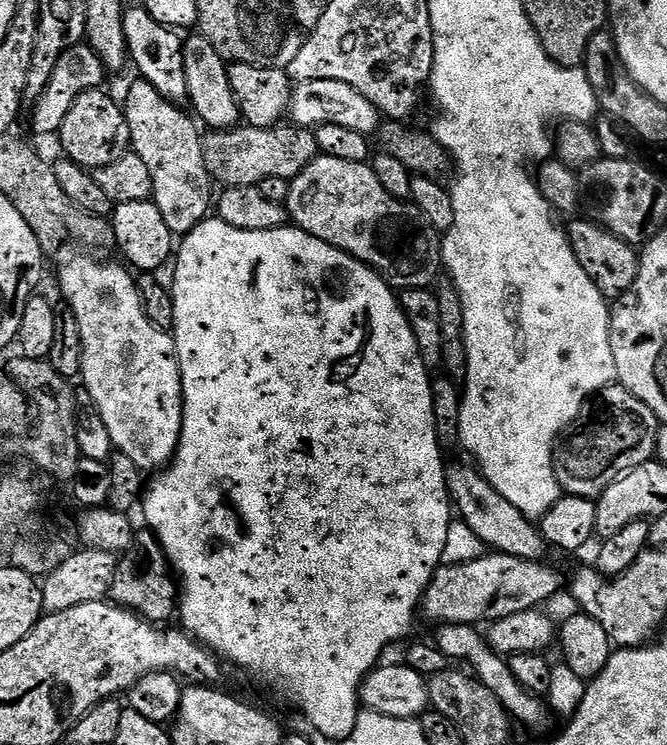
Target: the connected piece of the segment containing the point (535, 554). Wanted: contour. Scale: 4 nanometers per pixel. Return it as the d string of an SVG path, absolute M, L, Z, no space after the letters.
M449 463L444 477L455 515L474 532L485 549L523 560L545 559L546 545L539 527L524 516L518 506L510 506L510 502L506 502L506 498L502 498L502 494L498 494L498 490L494 490L494 486L490 486L487 478L475 467Z

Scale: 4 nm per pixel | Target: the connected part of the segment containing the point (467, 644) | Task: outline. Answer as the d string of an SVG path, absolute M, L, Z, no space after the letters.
M450 624L441 627L439 632L438 647L440 651L448 657L449 661L465 660L469 664L467 667L471 669L476 679L481 680L491 690L494 698L498 698L498 702L502 702L502 706L517 725L525 724L526 727L532 728L535 724L543 722L544 712L546 713L545 701L537 693L527 692L521 686L518 678L514 678L514 674L510 674L507 659L493 651L485 637L481 633L480 636L476 633L479 631L475 627L467 624Z

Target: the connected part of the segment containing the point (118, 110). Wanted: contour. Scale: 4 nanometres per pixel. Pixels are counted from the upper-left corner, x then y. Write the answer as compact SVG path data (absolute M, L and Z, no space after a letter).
M95 88L86 90L74 98L74 106L66 118L62 118L62 126L58 133L60 144L64 147L63 155L76 163L79 168L95 170L110 166L110 162L118 162L132 147L130 127L124 117L123 107L116 104L104 93Z

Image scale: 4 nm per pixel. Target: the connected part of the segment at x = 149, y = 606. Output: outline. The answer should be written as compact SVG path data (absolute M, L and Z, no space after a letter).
M150 530L133 531L132 544L116 561L116 573L110 593L111 603L135 612L149 624L167 625L167 620L178 612L178 584L164 547Z

